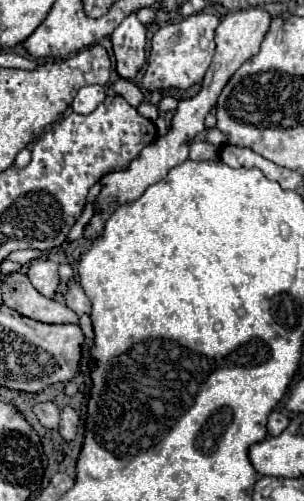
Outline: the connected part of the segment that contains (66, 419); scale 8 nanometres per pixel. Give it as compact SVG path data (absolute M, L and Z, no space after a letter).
M64 408L62 410L58 432L60 432L60 436L66 442L72 442L76 438L76 434L78 434L78 422L80 422L80 418L78 418L78 414L72 408Z

